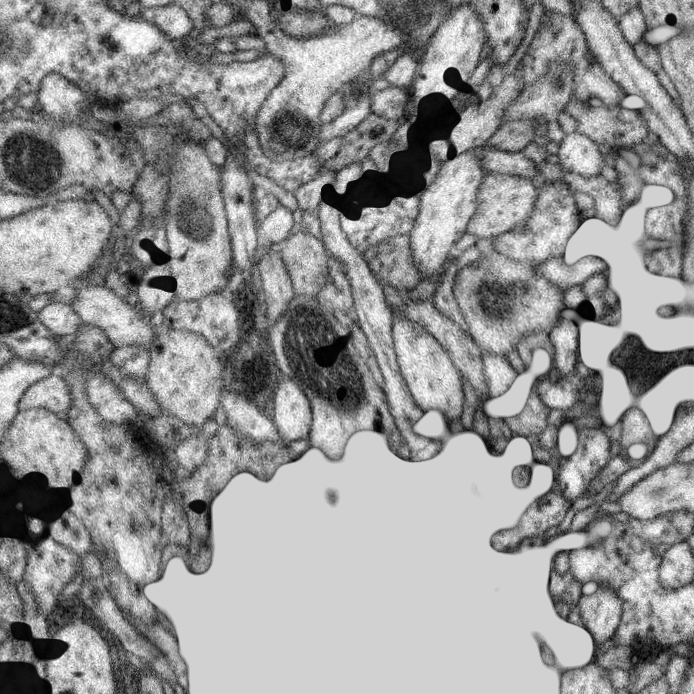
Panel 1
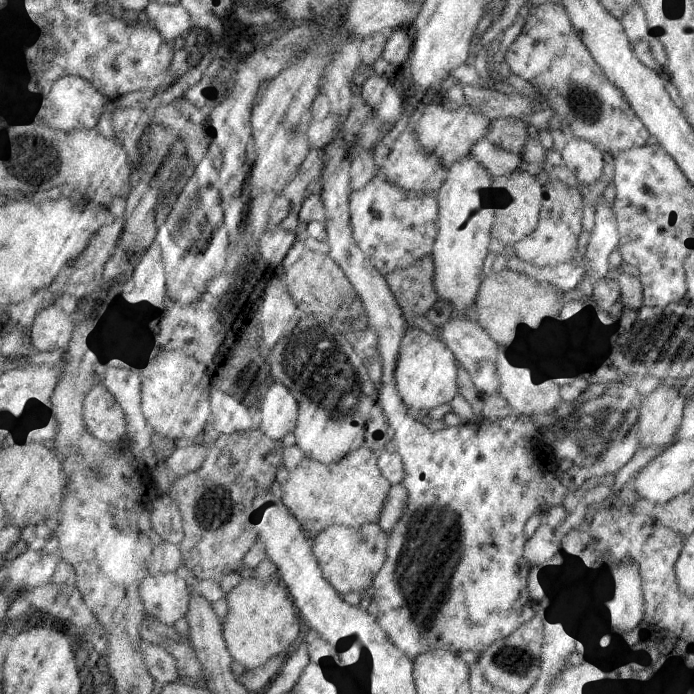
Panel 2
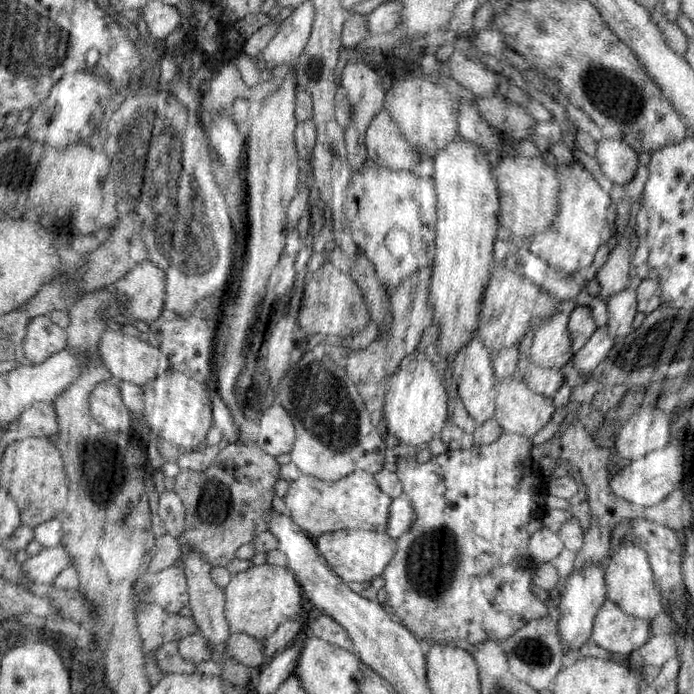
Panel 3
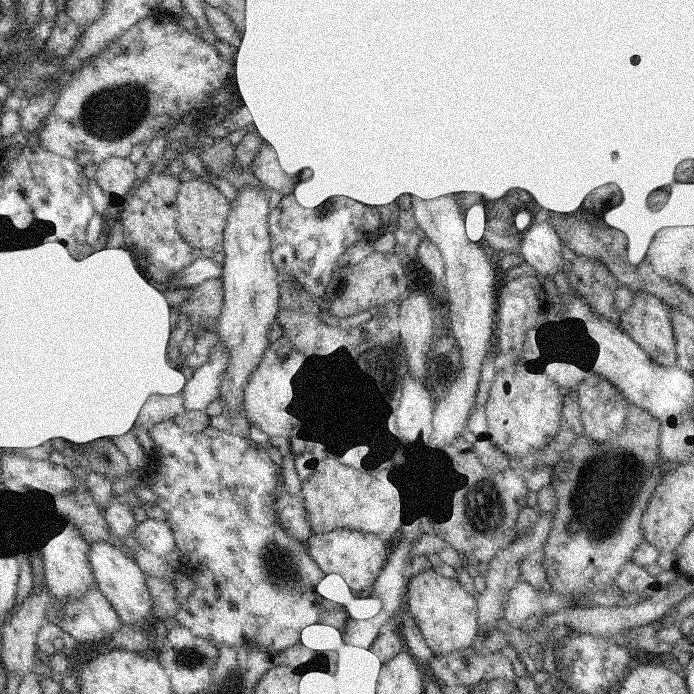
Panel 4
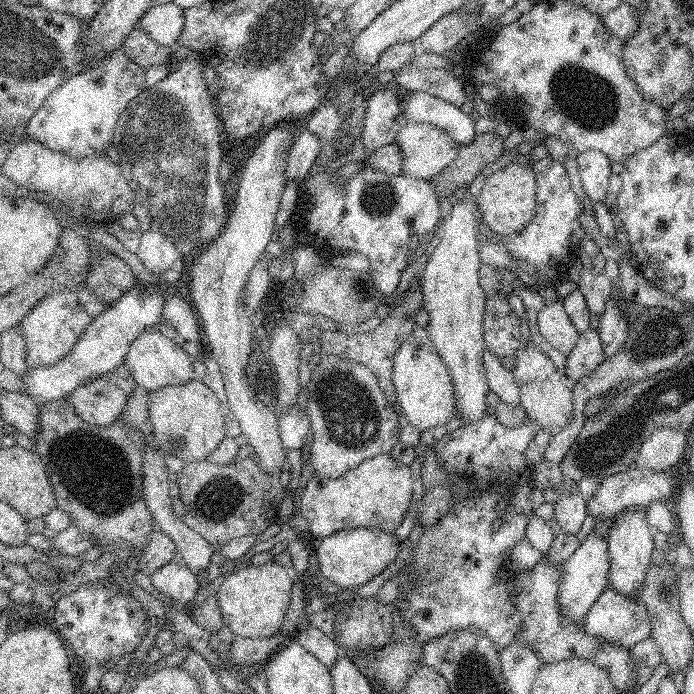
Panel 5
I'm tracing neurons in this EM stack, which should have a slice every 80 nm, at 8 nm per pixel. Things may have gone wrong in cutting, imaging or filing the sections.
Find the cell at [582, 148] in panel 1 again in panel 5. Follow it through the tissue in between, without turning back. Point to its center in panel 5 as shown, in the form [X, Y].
[594, 169]

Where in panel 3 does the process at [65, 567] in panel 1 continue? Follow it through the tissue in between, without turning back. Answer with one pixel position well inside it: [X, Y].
[47, 565]

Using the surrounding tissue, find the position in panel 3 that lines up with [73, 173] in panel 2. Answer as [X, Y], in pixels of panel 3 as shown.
[55, 190]

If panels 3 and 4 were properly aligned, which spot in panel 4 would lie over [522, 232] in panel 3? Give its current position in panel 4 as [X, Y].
[202, 245]

